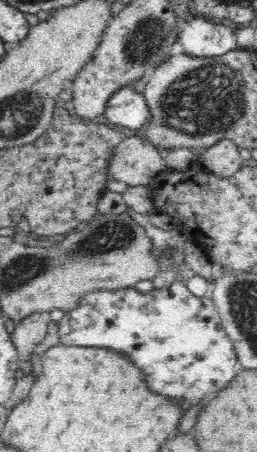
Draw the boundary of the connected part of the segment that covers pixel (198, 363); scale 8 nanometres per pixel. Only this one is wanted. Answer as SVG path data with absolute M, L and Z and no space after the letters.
M173 281L168 288L147 293L138 292L135 287L115 292L91 292L83 296L81 304L65 313L57 324L61 342L69 345L105 345L117 349L137 360L137 364L153 376L153 388L161 388L161 392L169 392L169 396L189 396L189 402L201 400L201 404L205 404L207 398L212 398L211 392L217 392L236 374L238 358L221 324L215 301L207 296L192 295L186 283L181 281Z

